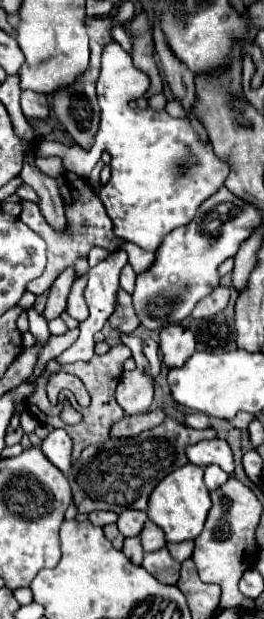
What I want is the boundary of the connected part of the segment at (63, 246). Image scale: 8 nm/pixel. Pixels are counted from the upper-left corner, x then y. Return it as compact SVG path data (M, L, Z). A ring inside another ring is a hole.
M80 187L80 201L72 201L72 199L66 201L68 229L66 229L64 233L56 233L56 231L46 223L46 219L44 219L42 213L40 213L40 207L38 207L36 203L22 201L22 209L24 209L24 211L22 211L20 219L22 219L32 231L36 231L36 233L46 241L46 245L48 245L48 265L46 265L44 273L42 273L38 279L30 281L30 285L28 285L28 291L34 293L34 295L42 295L44 291L48 291L50 285L54 283L54 279L56 279L66 267L74 265L76 259L88 255L90 247L102 247L102 249L114 251L114 249L118 249L118 247L122 245L122 241L116 239L114 233L112 233L112 221L110 221L108 213L106 213L102 201L100 201L90 189L86 189L86 187L84 187L84 189Z

